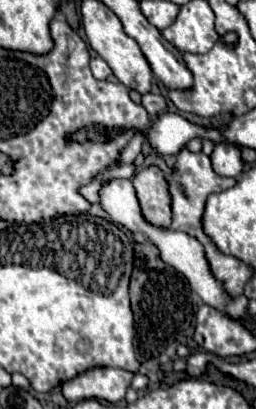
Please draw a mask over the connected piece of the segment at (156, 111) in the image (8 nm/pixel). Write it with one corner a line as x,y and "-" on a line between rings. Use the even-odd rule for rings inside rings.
145,94
143,96
143,106
149,112
149,116
159,116
165,110
165,98
161,94

